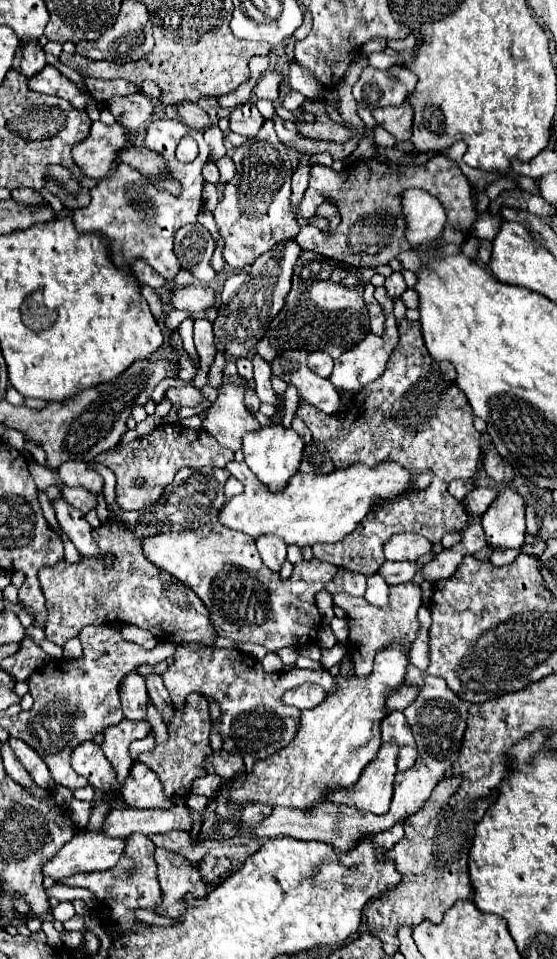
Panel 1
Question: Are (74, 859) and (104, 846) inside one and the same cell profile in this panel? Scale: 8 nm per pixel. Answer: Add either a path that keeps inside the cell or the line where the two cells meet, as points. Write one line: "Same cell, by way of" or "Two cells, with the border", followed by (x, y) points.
Same cell, by way of (89, 850)

